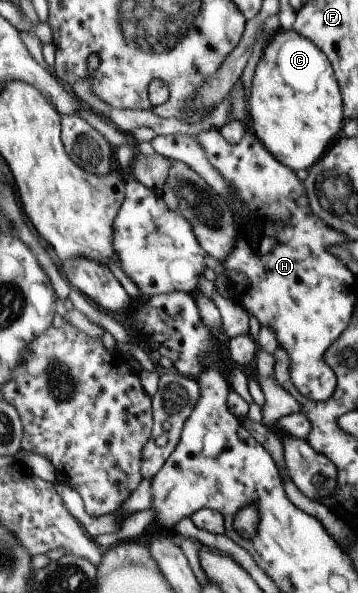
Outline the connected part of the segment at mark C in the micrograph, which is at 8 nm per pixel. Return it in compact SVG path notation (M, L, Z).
M280 28L264 44L255 65L249 98L247 129L283 166L307 170L341 136L340 90L327 57L303 35Z

